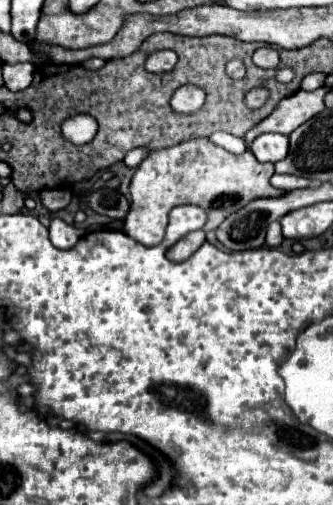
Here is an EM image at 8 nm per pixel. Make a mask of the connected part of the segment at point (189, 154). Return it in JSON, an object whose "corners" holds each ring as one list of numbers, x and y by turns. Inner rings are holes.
{"corners":[[192,138,176,146,150,152,130,180,132,210,126,218,124,232,146,246,156,246,164,238,168,214,174,206,196,204,204,208,208,220,204,232,216,230,232,212,240,210,254,198,280,196,282,190,270,186,272,164,260,164,250,152,232,154,208,138]]}

